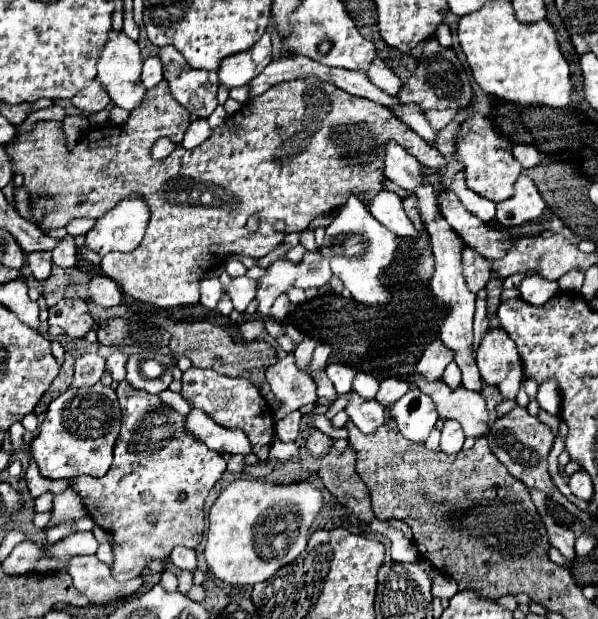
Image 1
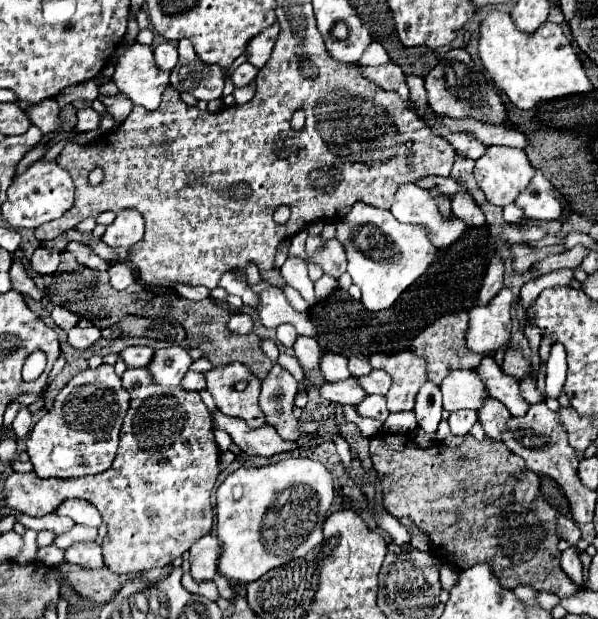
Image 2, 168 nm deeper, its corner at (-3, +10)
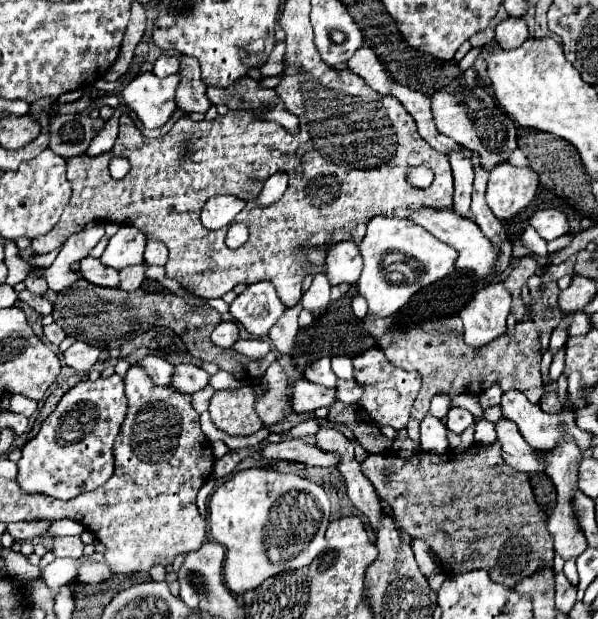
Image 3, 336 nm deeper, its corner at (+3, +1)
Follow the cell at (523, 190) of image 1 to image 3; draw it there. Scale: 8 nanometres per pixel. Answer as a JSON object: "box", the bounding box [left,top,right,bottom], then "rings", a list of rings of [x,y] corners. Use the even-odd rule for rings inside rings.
{"box":[529,209,569,241],"rings":[[[557,209],[537,211],[537,213],[533,213],[529,223],[545,241],[553,241],[553,239],[569,233],[567,217],[561,211],[557,211]]]}

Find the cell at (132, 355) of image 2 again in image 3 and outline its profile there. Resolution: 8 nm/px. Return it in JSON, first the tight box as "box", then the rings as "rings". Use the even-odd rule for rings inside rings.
{"box":[141,355,175,385],"rings":[[[149,355],[149,357],[145,357],[141,361],[141,365],[145,367],[145,371],[149,373],[149,377],[153,377],[153,381],[157,385],[171,385],[175,367],[171,363],[167,363],[165,359],[161,359],[157,355]]]}

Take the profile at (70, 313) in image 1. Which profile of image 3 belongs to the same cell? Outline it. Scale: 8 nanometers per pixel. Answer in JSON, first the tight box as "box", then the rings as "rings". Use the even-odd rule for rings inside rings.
{"box":[43,323,65,345],"rings":[[[51,323],[51,325],[43,327],[43,335],[45,335],[47,341],[53,343],[53,345],[59,345],[59,343],[65,339],[65,333],[63,333],[63,329],[61,329],[57,323]]]}

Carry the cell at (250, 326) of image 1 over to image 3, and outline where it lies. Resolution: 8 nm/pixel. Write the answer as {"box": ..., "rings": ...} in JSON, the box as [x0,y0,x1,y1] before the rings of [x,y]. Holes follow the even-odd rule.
{"box":[211,321,239,349],"rings":[[[221,321],[211,333],[211,341],[217,347],[223,347],[223,349],[231,347],[237,339],[239,339],[239,329],[237,329],[237,325],[233,321]]]}

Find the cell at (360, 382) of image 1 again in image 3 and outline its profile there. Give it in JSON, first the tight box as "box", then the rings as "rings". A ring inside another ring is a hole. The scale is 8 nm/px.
{"box":[331,355,353,379],"rings":[[[339,355],[331,359],[331,369],[339,379],[353,379],[353,363],[349,357]]]}

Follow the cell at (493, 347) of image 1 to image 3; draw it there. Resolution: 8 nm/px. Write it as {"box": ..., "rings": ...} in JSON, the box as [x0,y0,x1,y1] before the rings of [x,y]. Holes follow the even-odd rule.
{"box":[459,281,511,347],"rings":[[[495,281],[483,287],[459,313],[465,327],[465,343],[481,347],[505,333],[505,319],[509,311],[511,295],[503,283]]]}

